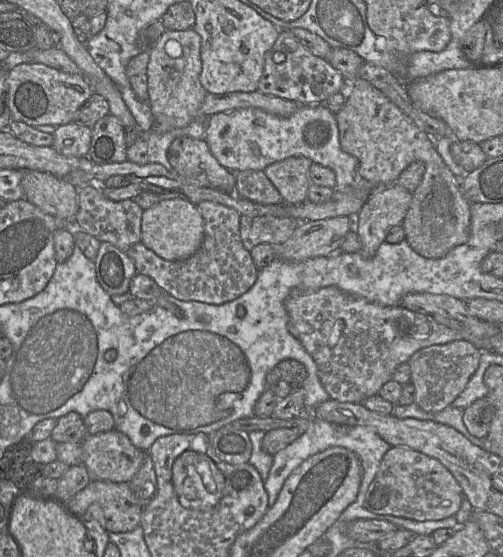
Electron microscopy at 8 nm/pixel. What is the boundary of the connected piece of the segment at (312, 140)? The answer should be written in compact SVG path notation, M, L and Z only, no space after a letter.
M324 104L302 105L290 117L282 118L259 108L242 108L213 114L206 122L205 137L212 155L229 170L261 170L277 161L291 156L304 156L313 162L330 168L335 173L335 192L345 193L367 201L371 195L371 185L359 172L357 158L344 152L339 143L336 115Z

